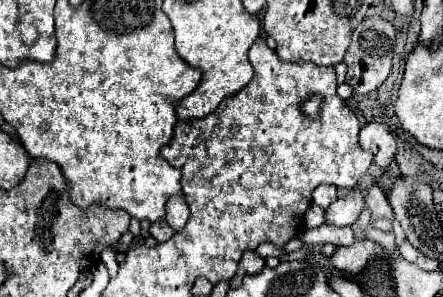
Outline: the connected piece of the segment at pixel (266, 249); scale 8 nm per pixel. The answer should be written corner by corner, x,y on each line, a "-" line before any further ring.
262,242
258,248
256,248
256,252
258,252
262,258
268,258
268,256
280,258
280,256
282,256
282,248
278,248
278,246
270,244
270,242

